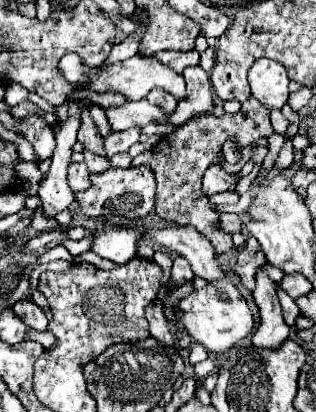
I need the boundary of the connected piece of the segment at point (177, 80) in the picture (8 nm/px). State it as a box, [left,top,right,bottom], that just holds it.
[59,52,185,100]

